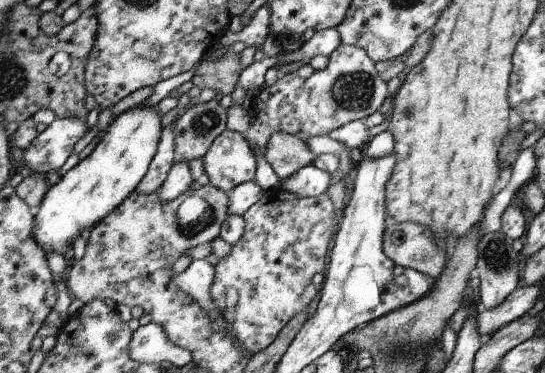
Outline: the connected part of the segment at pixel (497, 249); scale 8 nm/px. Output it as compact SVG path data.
M502 230L483 234L478 243L477 265L474 269L475 276L480 280L480 302L482 309L492 311L494 307L500 307L506 301L508 295L522 285L521 274L523 271L523 259L512 248L513 239L506 237Z

